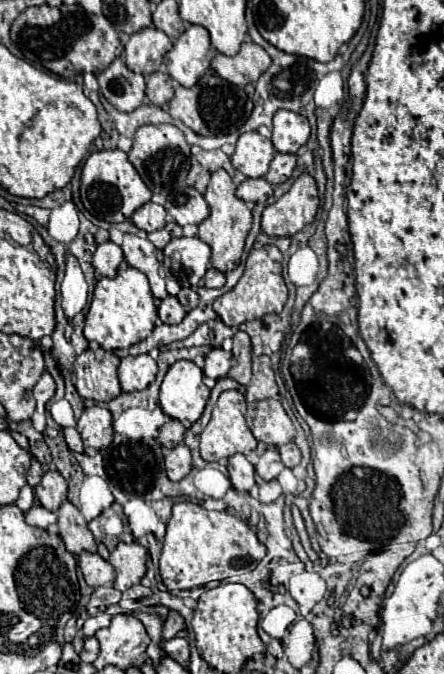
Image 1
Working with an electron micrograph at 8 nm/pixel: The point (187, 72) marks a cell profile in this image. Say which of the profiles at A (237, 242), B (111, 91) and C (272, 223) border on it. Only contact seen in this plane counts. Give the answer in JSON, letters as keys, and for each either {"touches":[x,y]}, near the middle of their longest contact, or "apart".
{"A":"apart","B":"apart","C":"apart"}

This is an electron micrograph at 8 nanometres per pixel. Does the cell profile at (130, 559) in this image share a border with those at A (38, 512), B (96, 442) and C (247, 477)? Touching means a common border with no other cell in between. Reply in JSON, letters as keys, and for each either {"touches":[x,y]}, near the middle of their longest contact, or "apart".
{"A":"apart","B":"apart","C":"apart"}

